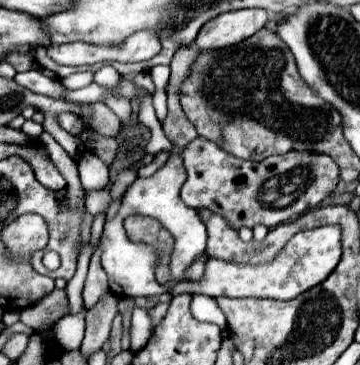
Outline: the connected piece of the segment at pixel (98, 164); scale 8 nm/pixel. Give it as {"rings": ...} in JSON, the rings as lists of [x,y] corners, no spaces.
{"rings":[[[85,152],[79,158],[79,174],[81,174],[81,184],[87,192],[101,190],[109,182],[107,164],[101,158],[97,158],[95,154],[89,154],[89,152]]]}

